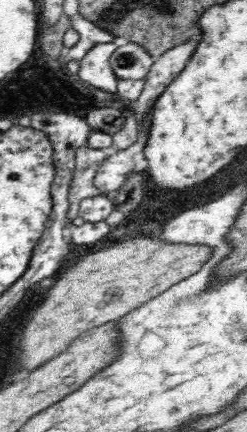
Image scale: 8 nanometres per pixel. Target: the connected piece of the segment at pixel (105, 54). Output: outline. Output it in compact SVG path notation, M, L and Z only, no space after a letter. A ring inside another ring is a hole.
M114 43L93 45L79 61L78 76L101 91L117 94L117 76L108 60L116 49Z

